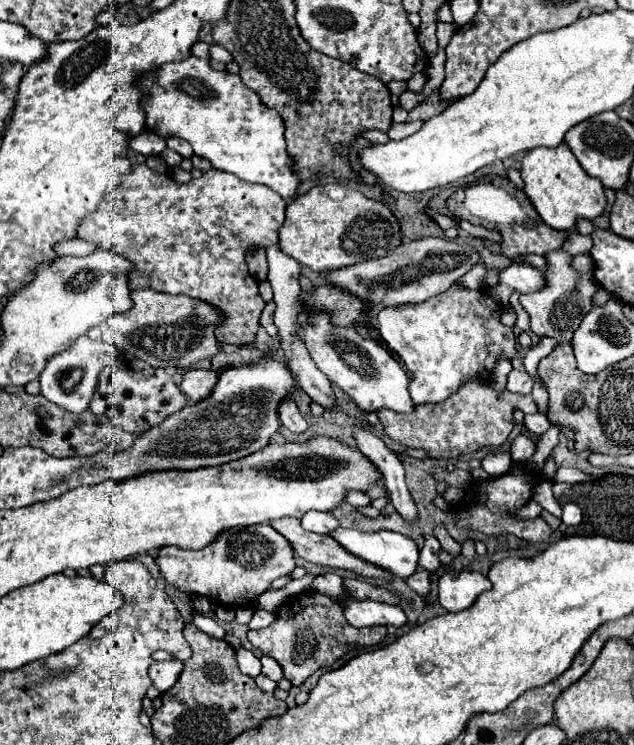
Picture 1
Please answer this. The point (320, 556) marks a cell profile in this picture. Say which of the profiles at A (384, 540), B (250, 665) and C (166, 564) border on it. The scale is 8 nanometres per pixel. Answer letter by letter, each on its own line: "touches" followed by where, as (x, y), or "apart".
A: touches (359, 557)
B: apart
C: touches (285, 538)

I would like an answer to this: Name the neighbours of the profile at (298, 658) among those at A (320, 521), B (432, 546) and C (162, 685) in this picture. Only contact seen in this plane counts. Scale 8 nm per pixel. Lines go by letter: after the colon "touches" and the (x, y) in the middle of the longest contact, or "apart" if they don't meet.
A: apart
B: apart
C: apart

